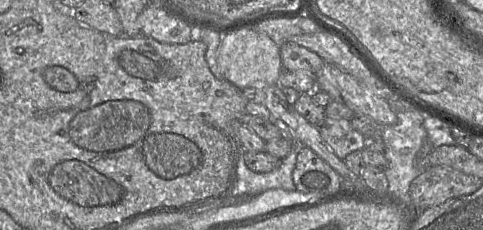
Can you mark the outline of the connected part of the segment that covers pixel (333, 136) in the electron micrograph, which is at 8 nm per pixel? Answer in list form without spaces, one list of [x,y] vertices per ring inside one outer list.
[[[326,116],[319,131],[328,147],[342,160],[351,152],[365,148],[363,135],[352,128],[349,120]]]

